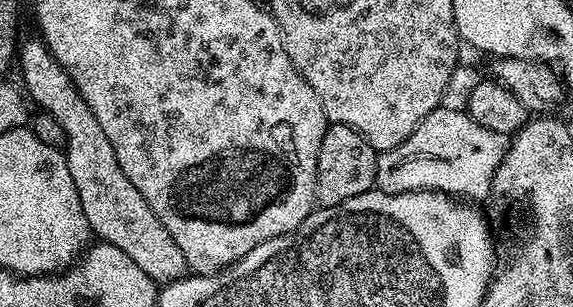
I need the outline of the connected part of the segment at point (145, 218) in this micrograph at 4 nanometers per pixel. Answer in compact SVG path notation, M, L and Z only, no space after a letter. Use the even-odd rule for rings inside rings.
M24 38L20 42L17 65L21 67L21 77L25 83L23 87L28 98L31 101L33 99L42 112L52 114L63 127L67 139L63 150L69 166L69 175L77 188L81 209L92 234L129 255L137 263L137 267L156 283L164 285L186 276L187 260L181 252L181 247L177 246L173 235L169 234L149 207L141 191L134 187L125 171L122 171L113 145L106 138L101 123L97 123L97 117L81 98L68 73L48 51L42 38Z

